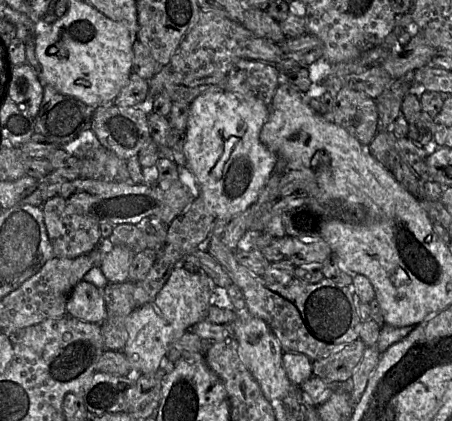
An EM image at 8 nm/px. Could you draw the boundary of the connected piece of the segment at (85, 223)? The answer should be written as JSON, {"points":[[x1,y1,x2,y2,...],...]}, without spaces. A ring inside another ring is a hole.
{"points":[[59,194,45,201,42,210,56,257,76,258,91,252,101,242,99,223]]}

